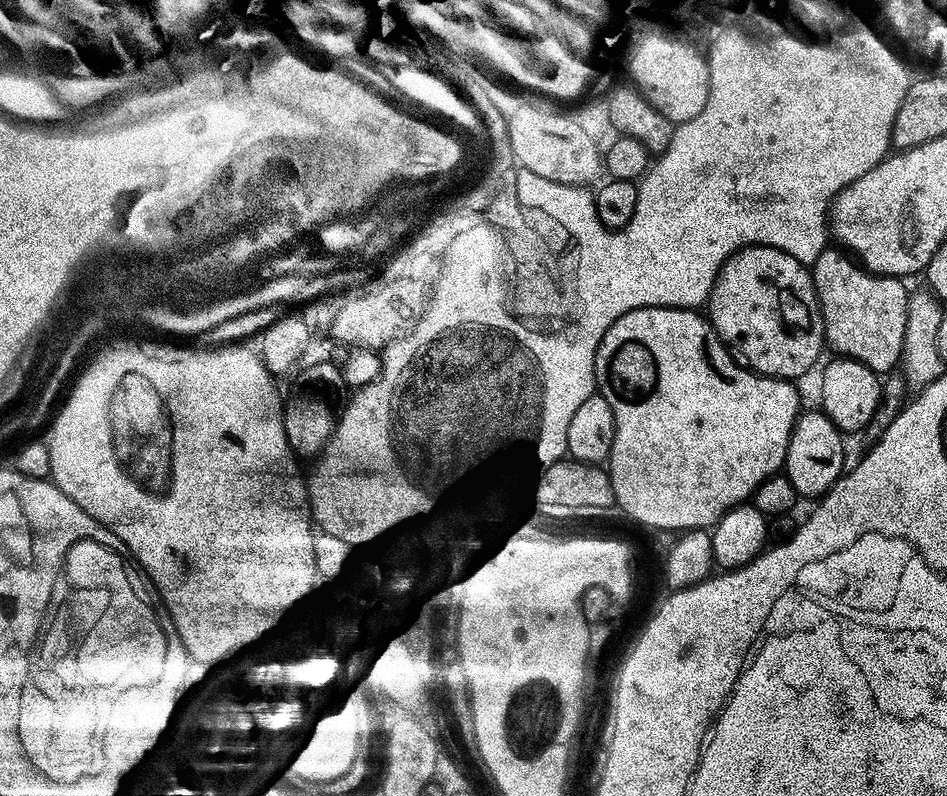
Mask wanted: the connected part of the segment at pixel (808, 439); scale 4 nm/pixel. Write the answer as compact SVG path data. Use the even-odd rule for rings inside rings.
M804 410L797 416L796 427L792 430L792 437L788 443L782 469L783 475L788 477L788 481L794 486L797 497L800 498L823 496L834 486L834 482L838 482L838 478L845 475L846 472L846 464L844 468L845 437L825 412L815 411Z

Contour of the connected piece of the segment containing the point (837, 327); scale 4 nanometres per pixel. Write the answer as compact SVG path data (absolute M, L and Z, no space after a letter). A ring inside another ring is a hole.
M825 247L822 254L810 266L812 281L818 294L820 313L824 319L824 339L829 349L833 348L840 358L857 360L866 365L871 372L885 374L901 363L904 354L904 335L910 293L904 289L905 281L895 276L877 276L865 270L859 263L844 260L845 253L839 247Z

